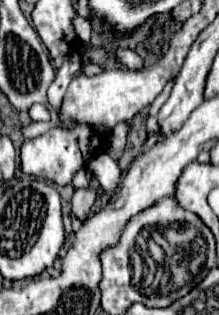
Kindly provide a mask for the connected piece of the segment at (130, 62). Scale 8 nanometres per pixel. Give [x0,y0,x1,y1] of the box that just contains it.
[116,49,144,70]

